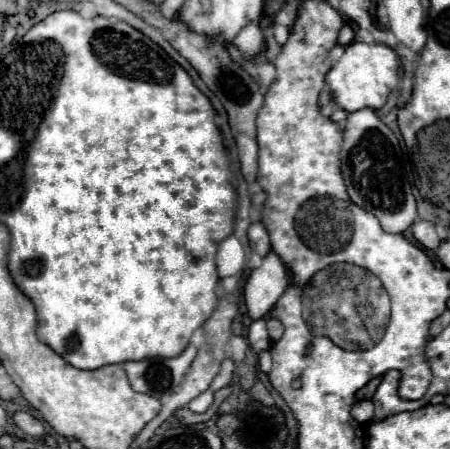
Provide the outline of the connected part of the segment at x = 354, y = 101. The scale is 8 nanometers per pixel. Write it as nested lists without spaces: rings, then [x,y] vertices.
[[[351,43],[339,63],[327,73],[325,85],[331,93],[331,99],[337,107],[345,109],[347,113],[359,111],[359,109],[381,109],[387,103],[387,97],[397,89],[399,85],[399,57],[395,51],[381,43]]]

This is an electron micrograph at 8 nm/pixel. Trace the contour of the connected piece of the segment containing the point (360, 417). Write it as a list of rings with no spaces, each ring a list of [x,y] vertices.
[[[359,401],[353,405],[351,415],[359,423],[369,423],[373,419],[373,403],[371,401]]]

